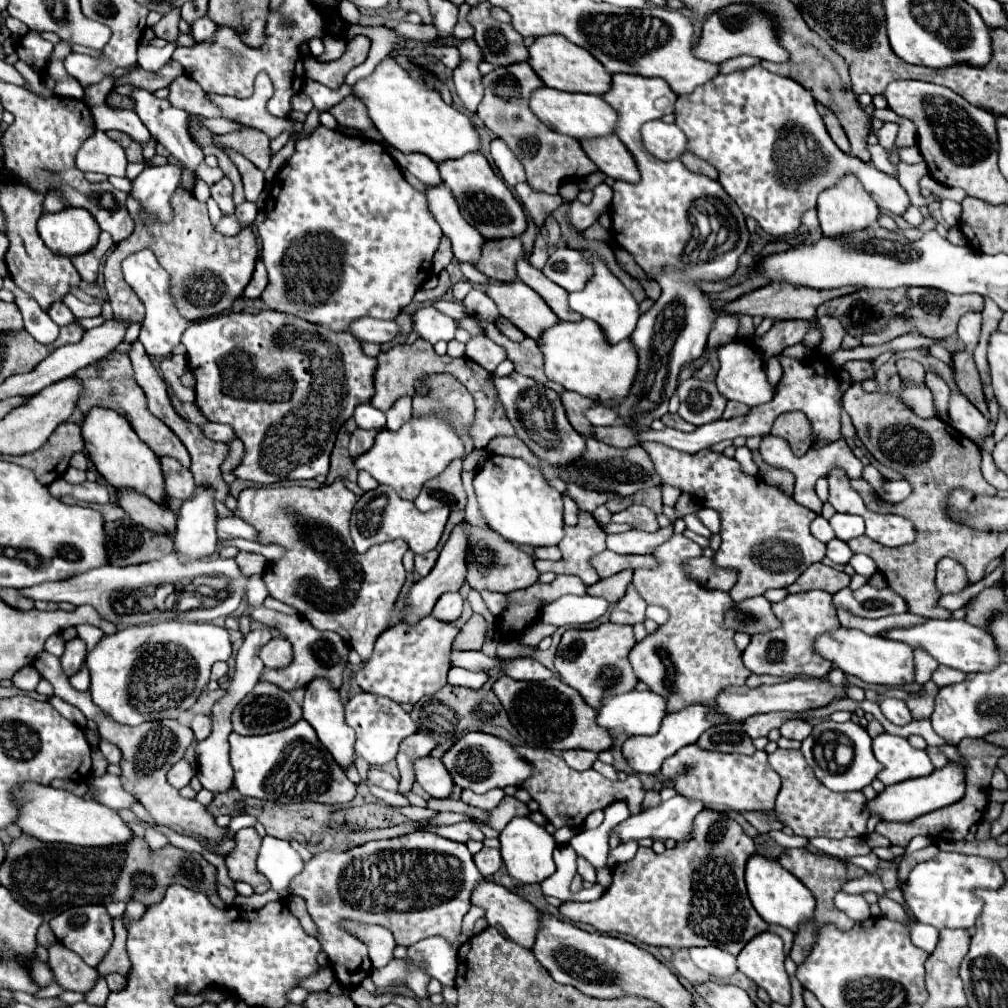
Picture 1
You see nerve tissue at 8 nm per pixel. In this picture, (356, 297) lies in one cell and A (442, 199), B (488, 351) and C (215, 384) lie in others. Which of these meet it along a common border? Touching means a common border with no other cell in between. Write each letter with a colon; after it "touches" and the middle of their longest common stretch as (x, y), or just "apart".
A: touches (433, 214)
B: apart
C: touches (306, 320)

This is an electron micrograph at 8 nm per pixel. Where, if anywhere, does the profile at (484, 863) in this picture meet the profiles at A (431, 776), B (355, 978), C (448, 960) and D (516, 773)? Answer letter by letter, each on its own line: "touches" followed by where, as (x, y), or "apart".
A: apart
B: touches (477, 867)
C: apart
D: apart

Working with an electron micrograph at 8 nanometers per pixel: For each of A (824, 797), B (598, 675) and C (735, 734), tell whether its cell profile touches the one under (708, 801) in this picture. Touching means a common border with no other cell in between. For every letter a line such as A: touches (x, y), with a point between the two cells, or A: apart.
A: touches (779, 776)
B: apart
C: touches (725, 752)

